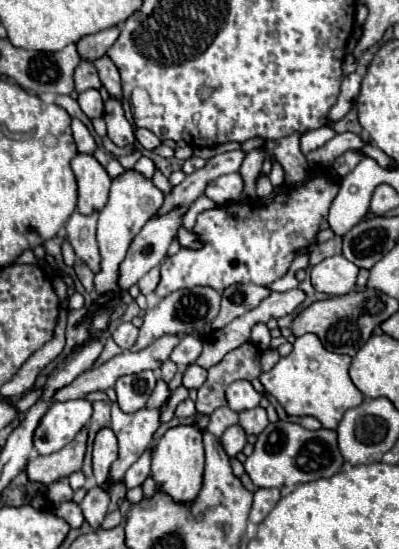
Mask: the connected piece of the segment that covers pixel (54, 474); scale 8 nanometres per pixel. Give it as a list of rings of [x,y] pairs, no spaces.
[[[84,427],[72,443],[62,447],[56,453],[50,455],[36,455],[32,463],[28,461],[26,471],[30,481],[38,481],[42,485],[50,485],[58,479],[68,477],[74,471],[82,469],[84,453],[86,453],[86,439],[88,439],[88,429]]]

